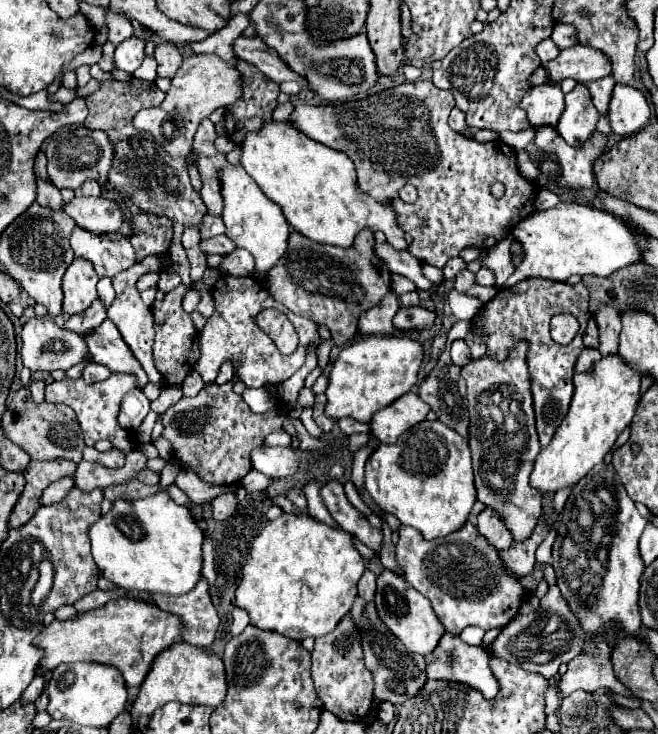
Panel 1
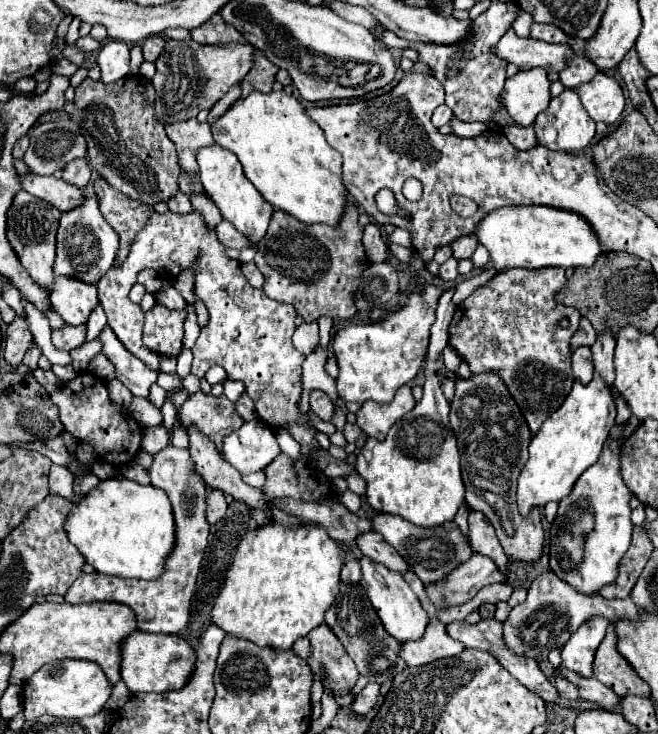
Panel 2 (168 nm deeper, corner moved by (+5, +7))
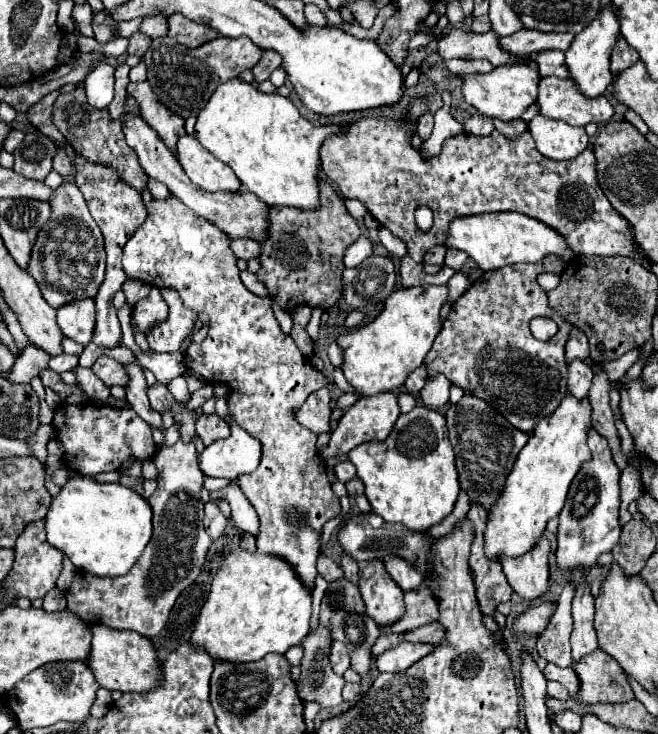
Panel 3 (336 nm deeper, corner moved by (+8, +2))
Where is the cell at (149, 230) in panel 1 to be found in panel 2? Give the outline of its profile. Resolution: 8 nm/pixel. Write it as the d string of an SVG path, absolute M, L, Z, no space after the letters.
M103 178L95 180L93 190L97 194L99 210L103 218L107 218L107 222L119 234L119 254L115 256L115 262L113 262L115 266L119 266L125 262L129 254L129 246L135 240L137 232L143 230L149 216L153 214L153 206L127 198L119 190L111 188Z

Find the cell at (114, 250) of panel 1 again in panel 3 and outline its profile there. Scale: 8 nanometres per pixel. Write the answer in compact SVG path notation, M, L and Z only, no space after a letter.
M64 181L64 185L56 189L56 199L52 199L50 205L52 219L40 229L40 239L36 241L28 273L38 281L44 299L58 309L64 303L96 295L104 281L106 251L104 235L92 219L80 189L72 181Z

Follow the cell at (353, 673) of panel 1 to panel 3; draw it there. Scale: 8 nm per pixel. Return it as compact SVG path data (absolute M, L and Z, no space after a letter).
M332 641L330 647L330 665L338 675L344 675L344 671L350 667L350 655L348 655L348 647L340 641Z

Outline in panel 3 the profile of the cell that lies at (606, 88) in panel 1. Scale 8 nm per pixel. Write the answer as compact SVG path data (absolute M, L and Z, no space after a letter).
M542 51L536 55L536 63L542 77L560 77L560 79L570 77L562 51Z

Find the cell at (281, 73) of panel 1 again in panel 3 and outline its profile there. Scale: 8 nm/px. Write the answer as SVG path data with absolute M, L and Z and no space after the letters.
M180 13L168 17L168 27L170 27L168 35L172 39L176 39L178 43L182 43L186 47L192 47L192 49L218 37L218 33L212 27L202 25L202 23L194 23Z

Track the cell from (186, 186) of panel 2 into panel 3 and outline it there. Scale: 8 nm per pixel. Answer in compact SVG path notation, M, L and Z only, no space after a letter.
M128 117L124 121L122 129L126 135L126 143L130 147L134 147L134 151L138 153L140 165L144 167L148 177L164 183L170 189L170 193L176 199L180 199L186 207L190 207L196 215L208 219L210 223L216 223L216 227L222 229L230 239L248 237L254 241L262 241L266 237L270 207L266 203L260 203L260 199L256 199L256 195L252 195L250 191L244 191L244 193L208 193L208 191L196 187L188 179L188 175L180 167L178 159L168 151L168 147L164 147L164 143L160 143L156 131L152 131L152 127L148 127L140 117Z

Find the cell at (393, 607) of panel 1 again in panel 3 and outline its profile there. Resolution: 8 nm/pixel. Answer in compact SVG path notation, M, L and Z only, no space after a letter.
M382 561L360 563L358 589L366 603L366 613L378 627L394 625L406 615L404 591L390 579Z

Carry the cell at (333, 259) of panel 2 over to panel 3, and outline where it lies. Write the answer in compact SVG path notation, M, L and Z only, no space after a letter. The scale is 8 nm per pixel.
M320 181L320 199L322 207L320 211L292 211L290 207L272 207L270 209L270 227L266 239L260 243L260 271L256 277L266 285L270 299L282 307L288 315L292 315L298 307L308 305L310 309L320 307L322 311L328 311L332 305L336 305L342 299L342 271L344 265L344 251L358 239L362 233L356 219L348 213L342 197L334 191L334 187L328 181Z

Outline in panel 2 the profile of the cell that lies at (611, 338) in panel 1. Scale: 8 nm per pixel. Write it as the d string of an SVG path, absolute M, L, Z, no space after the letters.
M609 332L597 336L595 344L591 346L591 352L593 352L595 372L603 378L603 382L607 382L607 386L613 386L613 380L615 380L615 370L613 370L615 338Z

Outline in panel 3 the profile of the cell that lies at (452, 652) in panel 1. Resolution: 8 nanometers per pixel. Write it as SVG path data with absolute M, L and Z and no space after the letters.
M400 643L394 649L384 651L382 655L378 655L376 659L376 667L384 673L384 671L396 671L396 673L404 673L410 665L414 665L416 661L420 661L422 657L430 655L434 651L434 645L428 643Z

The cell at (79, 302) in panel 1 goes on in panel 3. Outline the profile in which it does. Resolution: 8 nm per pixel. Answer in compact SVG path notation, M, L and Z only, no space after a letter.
M80 299L58 307L58 325L66 337L80 345L88 345L96 325L94 299Z

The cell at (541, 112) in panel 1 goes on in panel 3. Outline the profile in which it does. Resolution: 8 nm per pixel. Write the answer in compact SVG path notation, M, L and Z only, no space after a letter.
M496 67L492 73L466 75L462 93L464 99L480 111L480 115L488 115L492 119L502 119L502 121L514 121L520 119L522 113L532 103L536 103L538 85L540 85L540 73L532 67Z

